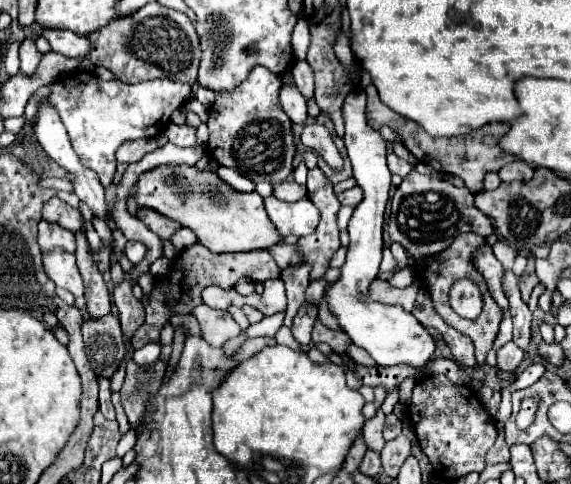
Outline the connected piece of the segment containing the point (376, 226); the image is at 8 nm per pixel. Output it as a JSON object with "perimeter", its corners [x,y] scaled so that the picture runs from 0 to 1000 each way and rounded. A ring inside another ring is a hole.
{"perimeter":[[[620,186],[602,209],[602,250],[606,250],[606,312],[620,345],[620,370],[637,390],[634,419],[620,432],[620,444],[609,461],[613,506],[606,523],[606,543],[595,552],[595,572],[585,585],[571,589],[571,626],[581,651],[588,651],[595,680],[634,721],[648,729],[648,738],[662,754],[725,754],[736,758],[760,733],[760,700],[757,692],[732,667],[722,647],[711,647],[697,630],[673,630],[651,622],[644,614],[644,593],[651,576],[662,568],[662,552],[669,539],[669,461],[676,424],[683,411],[687,386],[685,355],[676,341],[680,300],[662,271],[655,271],[641,254],[641,192]]]}

